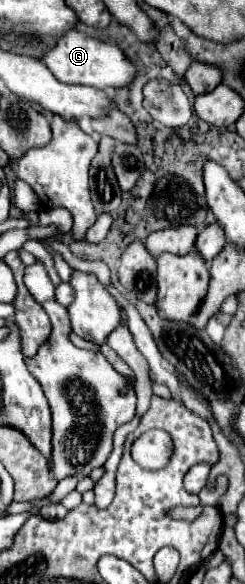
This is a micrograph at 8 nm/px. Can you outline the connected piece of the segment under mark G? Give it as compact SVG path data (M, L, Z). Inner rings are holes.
M69 30L55 48L45 52L47 68L53 72L53 76L65 84L83 84L83 86L93 86L99 90L105 88L125 88L133 82L137 68L129 58L125 58L123 50L119 50L117 44L109 44L97 38L87 36L85 32L79 30Z

